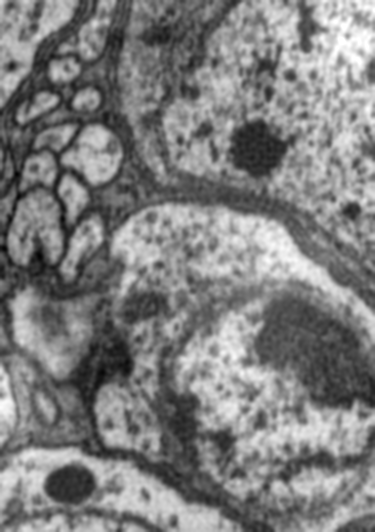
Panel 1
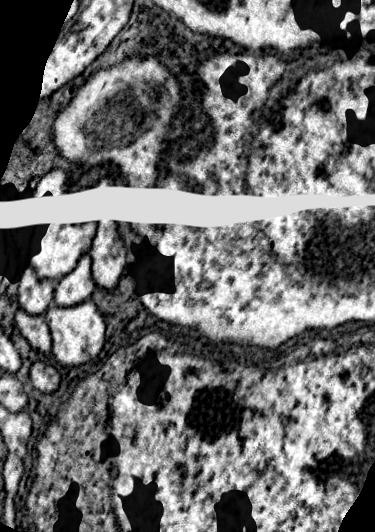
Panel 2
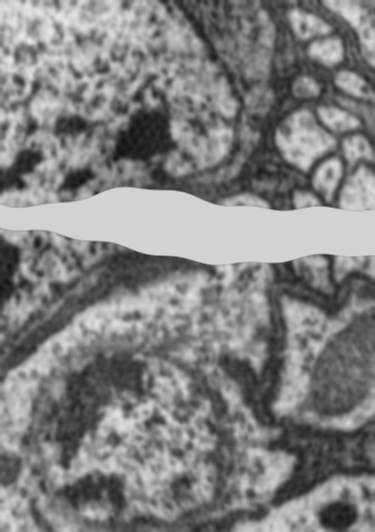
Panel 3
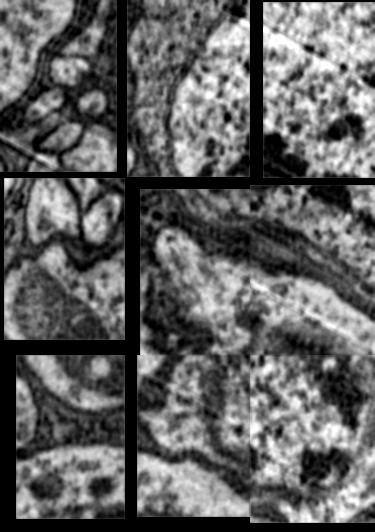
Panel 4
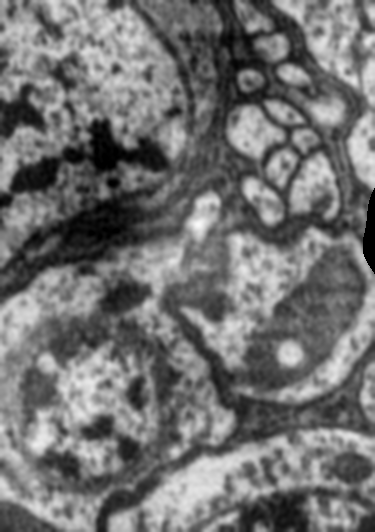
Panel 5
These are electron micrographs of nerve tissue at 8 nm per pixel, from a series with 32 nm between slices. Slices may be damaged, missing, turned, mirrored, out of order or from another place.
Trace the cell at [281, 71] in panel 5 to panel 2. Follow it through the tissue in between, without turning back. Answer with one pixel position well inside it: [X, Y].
[5, 357]

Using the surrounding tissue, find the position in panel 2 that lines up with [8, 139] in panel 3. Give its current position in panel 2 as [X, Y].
[321, 499]

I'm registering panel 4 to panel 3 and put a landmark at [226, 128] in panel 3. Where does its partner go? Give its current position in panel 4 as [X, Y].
[180, 146]

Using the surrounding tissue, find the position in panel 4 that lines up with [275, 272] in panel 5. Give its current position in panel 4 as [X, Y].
[97, 283]

